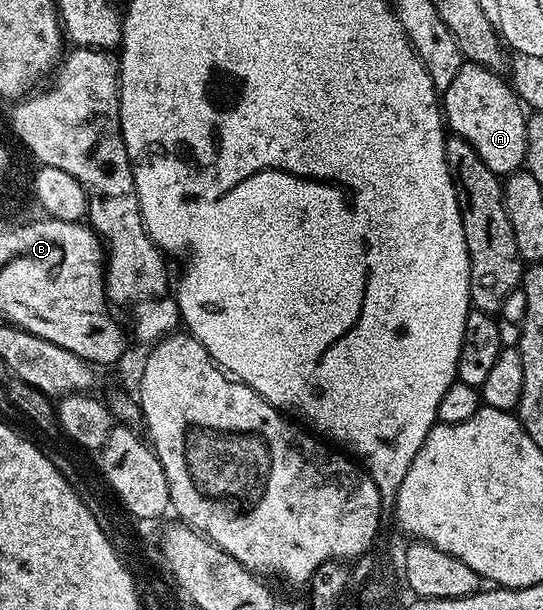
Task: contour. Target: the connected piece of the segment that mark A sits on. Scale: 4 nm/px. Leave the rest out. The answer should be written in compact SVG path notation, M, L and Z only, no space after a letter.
M463 62L456 79L452 81L452 86L441 97L440 104L444 109L444 120L449 131L455 136L464 138L480 154L480 159L488 170L492 170L499 178L505 178L512 172L517 172L526 163L526 117L524 105L518 99L517 92L509 83L502 81L503 77L479 64Z

